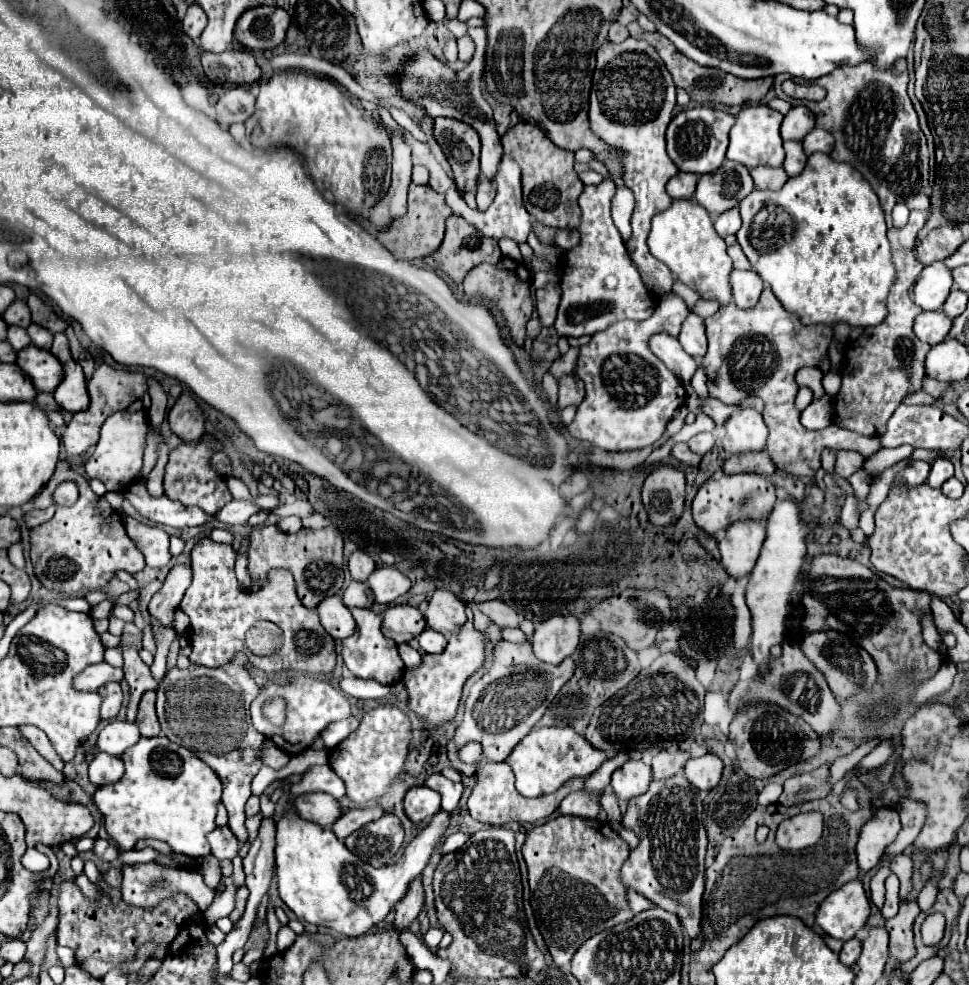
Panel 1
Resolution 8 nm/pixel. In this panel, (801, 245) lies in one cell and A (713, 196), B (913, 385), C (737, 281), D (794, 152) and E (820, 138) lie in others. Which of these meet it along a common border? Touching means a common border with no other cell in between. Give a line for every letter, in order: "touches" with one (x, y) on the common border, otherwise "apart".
A: touches (745, 196)
B: touches (893, 282)
C: touches (759, 276)
D: touches (802, 169)
E: touches (820, 152)

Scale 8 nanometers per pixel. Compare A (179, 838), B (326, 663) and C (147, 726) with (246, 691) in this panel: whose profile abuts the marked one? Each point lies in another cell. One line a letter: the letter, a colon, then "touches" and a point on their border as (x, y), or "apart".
A: touches (198, 758)
B: touches (226, 663)
C: touches (156, 713)

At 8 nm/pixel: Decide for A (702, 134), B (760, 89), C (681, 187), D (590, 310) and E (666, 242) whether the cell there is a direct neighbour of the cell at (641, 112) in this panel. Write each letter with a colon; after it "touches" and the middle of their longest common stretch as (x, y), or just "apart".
A: touches (665, 146)
B: touches (660, 57)
C: touches (667, 182)
D: touches (639, 272)
E: touches (648, 245)

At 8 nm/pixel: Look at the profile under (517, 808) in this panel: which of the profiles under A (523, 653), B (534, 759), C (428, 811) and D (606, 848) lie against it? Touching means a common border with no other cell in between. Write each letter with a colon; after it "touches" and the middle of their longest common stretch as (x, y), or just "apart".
A: touches (483, 755)
B: touches (541, 794)
C: apart
D: touches (544, 820)

